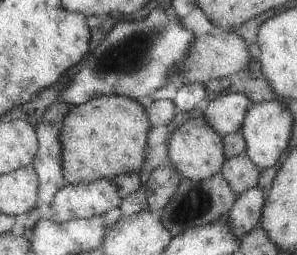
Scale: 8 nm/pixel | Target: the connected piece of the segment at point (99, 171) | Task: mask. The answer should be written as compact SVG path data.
M103 95L92 98L68 110L62 125L58 126L61 161L61 176L65 183L76 185L90 183L102 178L114 179L118 174L138 172L145 156L145 140L151 127L166 125L175 116L170 100L154 100L145 108L134 99L117 95Z

